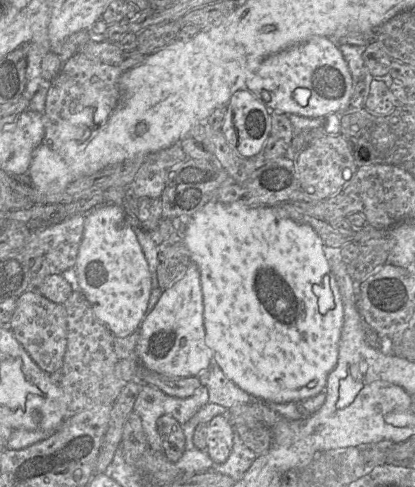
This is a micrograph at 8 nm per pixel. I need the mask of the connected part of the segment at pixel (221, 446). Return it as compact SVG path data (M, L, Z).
M224 413L214 416L206 426L206 449L214 463L223 463L229 456L233 444L231 422Z

